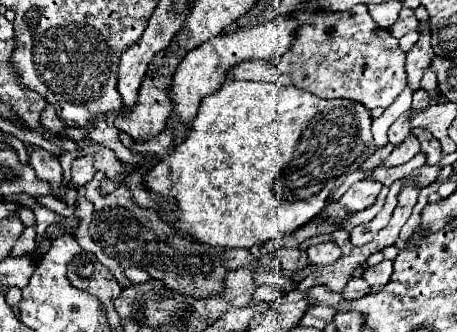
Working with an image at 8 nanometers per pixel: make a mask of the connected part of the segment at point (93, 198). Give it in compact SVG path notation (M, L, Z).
M97 171L95 179L84 188L86 198L95 205L93 221L89 225L91 237L109 257L119 261L125 269L143 269L151 279L163 281L171 291L179 291L189 297L213 297L215 293L223 293L227 269L223 269L223 253L219 249L199 241L187 241L187 237L177 235L151 209L135 205L125 183L121 183L113 195L101 195L101 179L103 172Z

